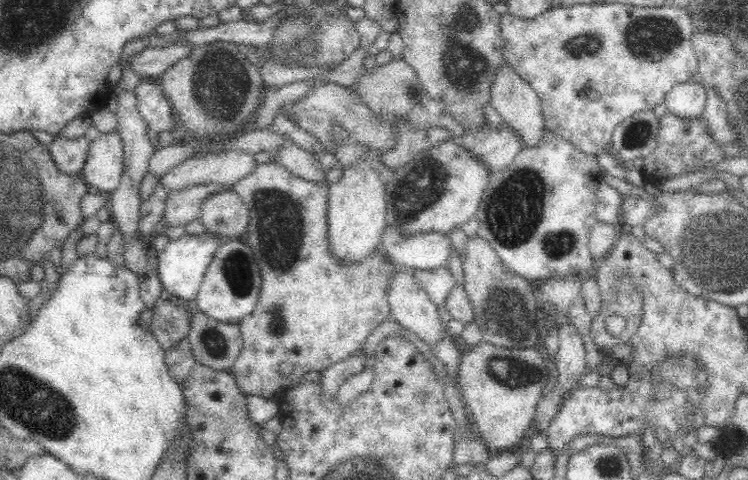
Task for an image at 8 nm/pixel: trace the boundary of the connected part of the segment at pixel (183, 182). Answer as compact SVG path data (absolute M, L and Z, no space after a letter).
M236 149L186 159L163 177L164 185L168 193L199 183L234 185L258 168L255 155L252 151Z

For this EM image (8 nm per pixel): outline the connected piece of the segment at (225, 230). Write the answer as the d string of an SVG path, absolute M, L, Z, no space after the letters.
M230 190L210 196L202 205L202 214L198 220L206 231L226 240L239 240L246 233L249 211L240 196Z

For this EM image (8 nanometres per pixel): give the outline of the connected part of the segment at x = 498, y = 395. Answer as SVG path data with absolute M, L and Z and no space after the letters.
M482 340L461 354L457 384L465 402L467 414L478 435L491 454L519 446L531 428L542 390L548 384L548 366L552 359L537 346L506 348Z

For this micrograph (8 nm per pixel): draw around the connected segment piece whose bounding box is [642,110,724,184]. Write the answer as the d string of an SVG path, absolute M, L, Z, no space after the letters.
M666 110L664 115L658 119L658 132L656 132L656 149L643 158L643 173L647 182L653 184L669 177L678 177L684 173L684 169L693 164L708 164L722 162L722 145L706 137L704 125L700 118L681 119Z

